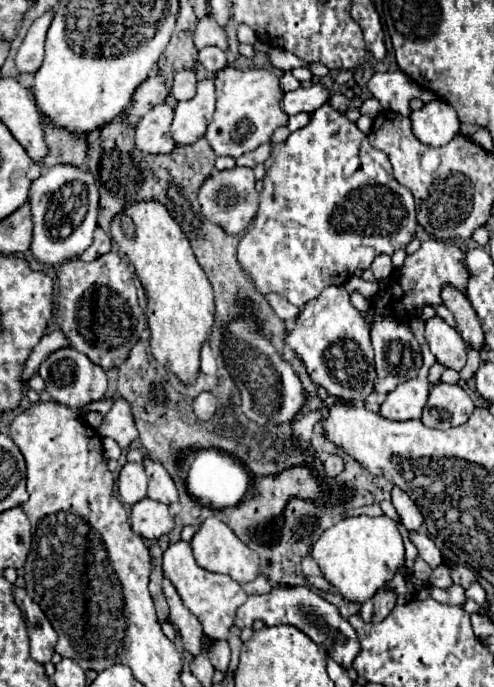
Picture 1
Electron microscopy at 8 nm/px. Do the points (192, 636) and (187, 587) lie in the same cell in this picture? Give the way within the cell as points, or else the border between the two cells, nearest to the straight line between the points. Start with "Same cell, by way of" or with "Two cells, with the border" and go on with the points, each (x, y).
Two cells, with the border (165, 577), (168, 578), (171, 585), (174, 585), (174, 588), (178, 591), (184, 606), (198, 618), (207, 637)

